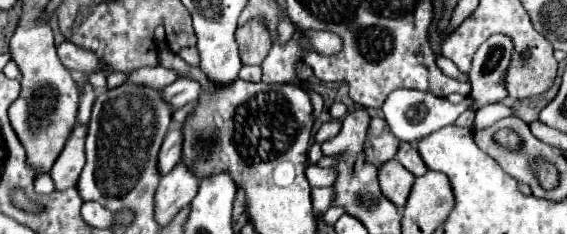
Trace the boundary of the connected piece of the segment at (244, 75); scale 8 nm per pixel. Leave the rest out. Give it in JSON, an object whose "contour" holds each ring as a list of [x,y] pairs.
{"contour":[[[242,66],[240,78],[248,80],[248,82],[258,82],[262,78],[262,70],[260,70],[260,66]]]}

